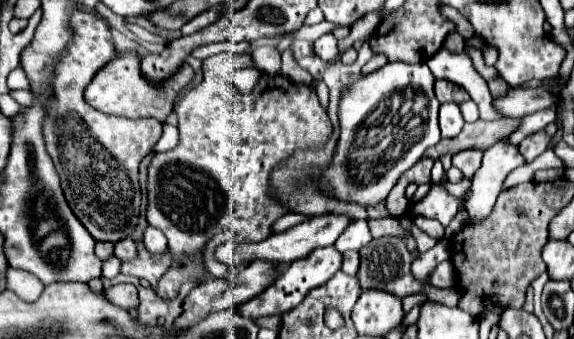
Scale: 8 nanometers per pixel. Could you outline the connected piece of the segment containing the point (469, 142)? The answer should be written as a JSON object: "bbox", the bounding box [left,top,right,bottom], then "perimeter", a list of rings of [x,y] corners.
{"bbox":[426,118,520,160],"perimeter":[[[504,118],[504,120],[496,120],[496,122],[476,120],[472,124],[466,124],[456,138],[442,138],[436,146],[428,148],[426,156],[438,160],[442,154],[456,154],[456,152],[468,150],[468,148],[486,150],[488,146],[496,144],[500,138],[506,138],[508,134],[516,132],[518,128],[520,128],[518,118]]]}

